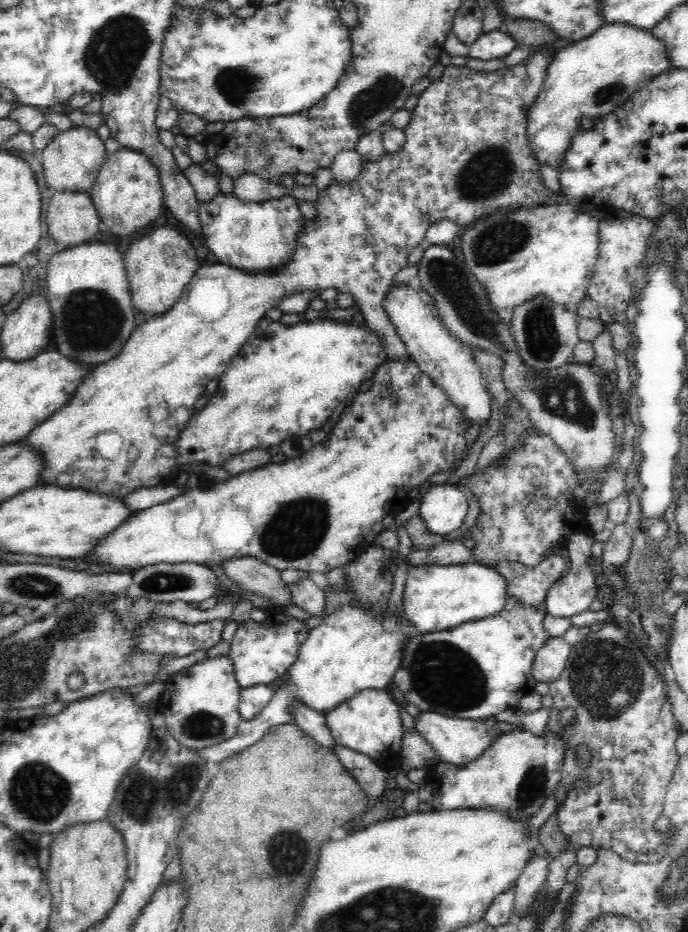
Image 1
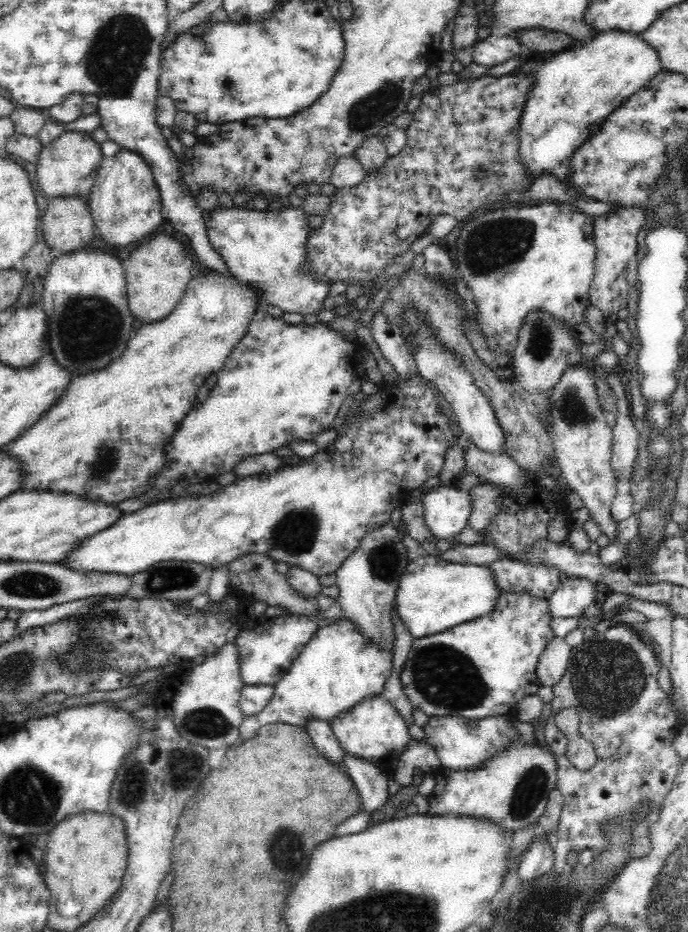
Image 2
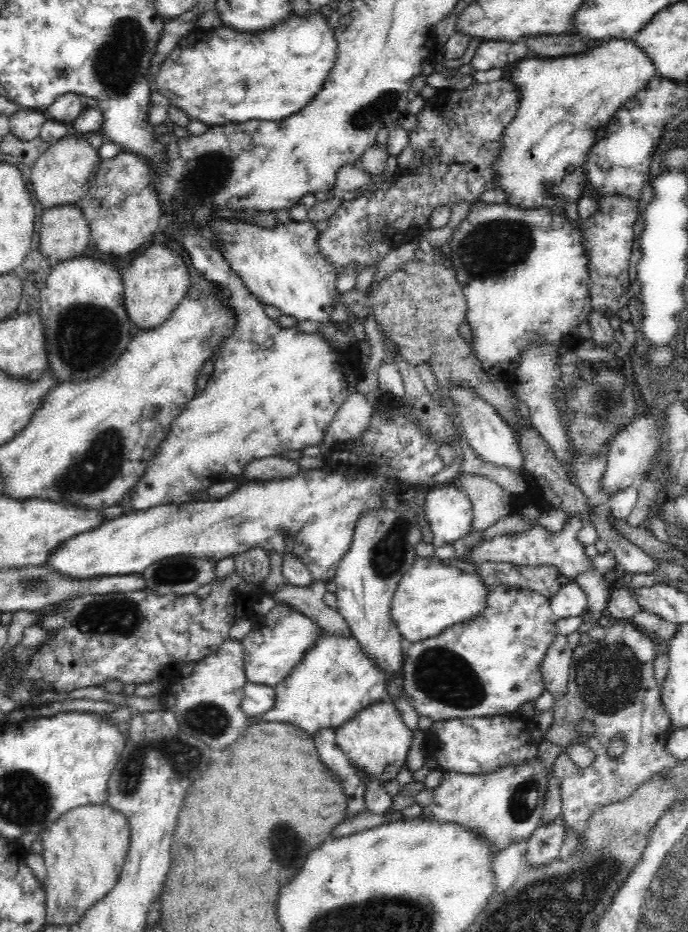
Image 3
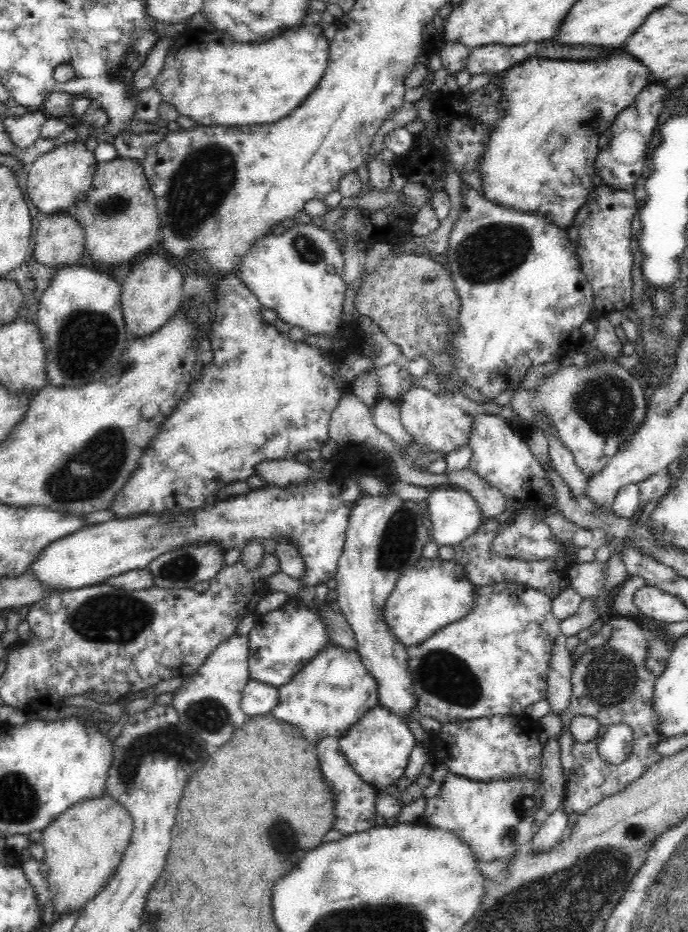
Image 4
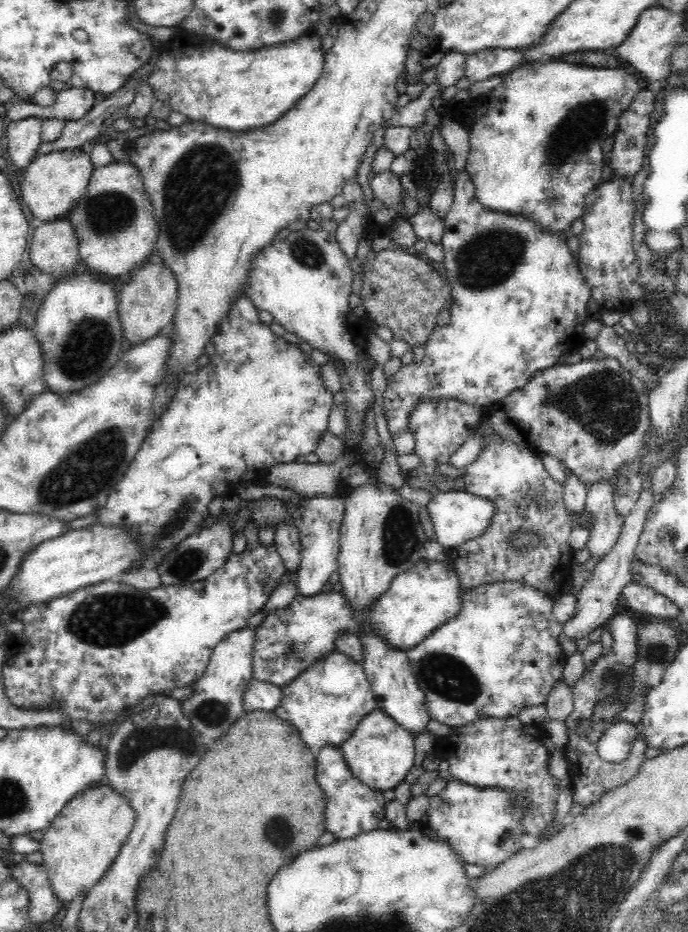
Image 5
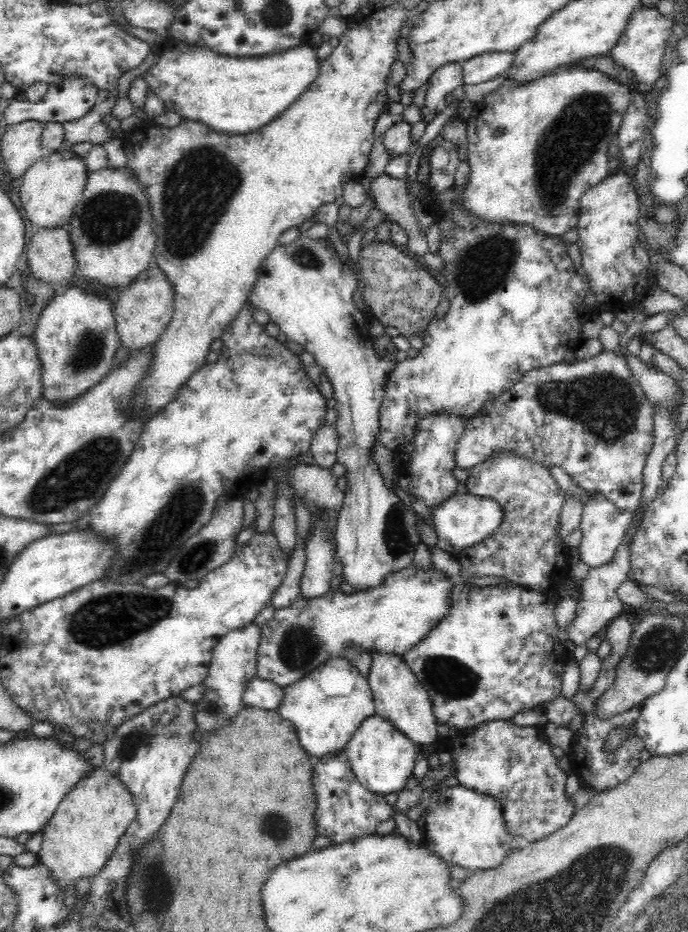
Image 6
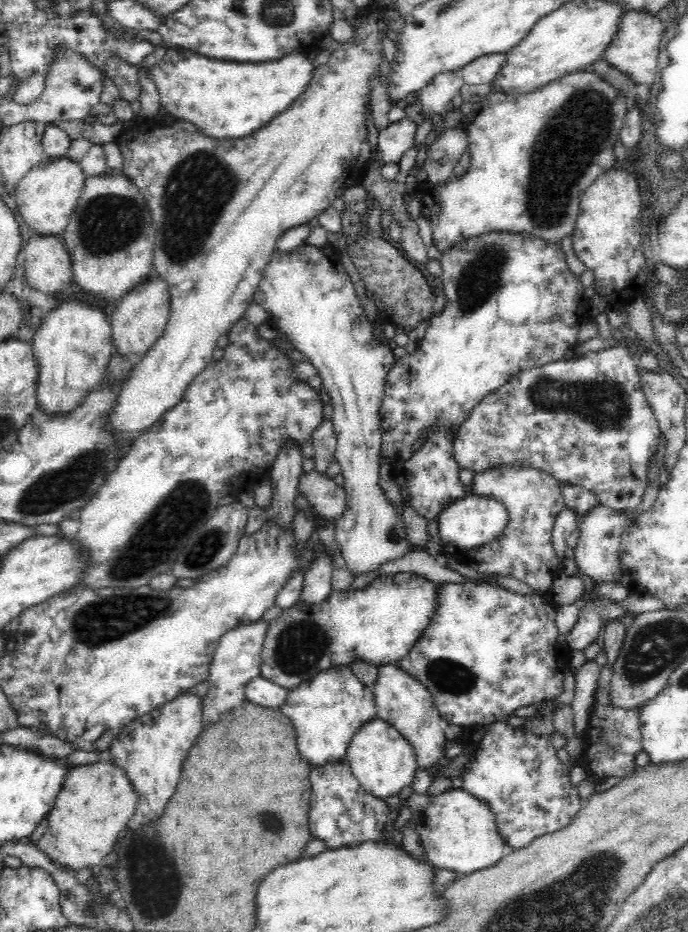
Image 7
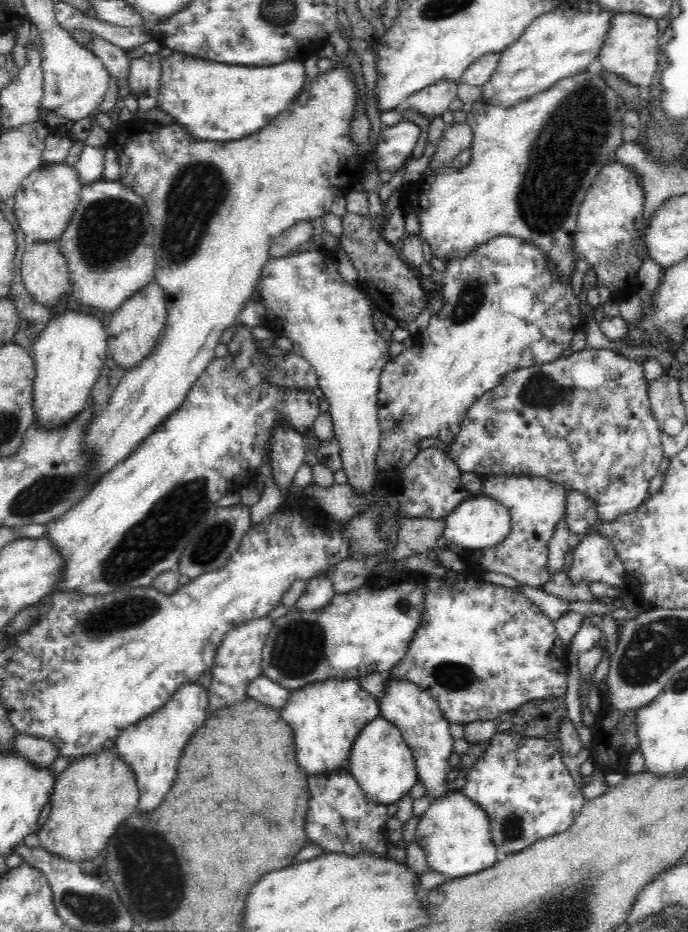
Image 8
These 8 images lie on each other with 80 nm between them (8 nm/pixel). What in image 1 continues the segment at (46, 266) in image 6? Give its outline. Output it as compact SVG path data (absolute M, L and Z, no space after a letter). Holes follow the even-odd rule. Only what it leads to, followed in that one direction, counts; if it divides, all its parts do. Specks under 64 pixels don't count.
M53 192L46 220L48 234L64 248L88 242L101 230L90 192Z

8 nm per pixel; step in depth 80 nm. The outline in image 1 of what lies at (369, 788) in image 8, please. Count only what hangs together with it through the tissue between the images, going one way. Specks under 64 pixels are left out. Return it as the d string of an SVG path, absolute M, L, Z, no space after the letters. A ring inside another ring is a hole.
M368 688L362 691L358 700L350 700L346 708L338 708L338 712L326 712L323 715L336 743L342 744L342 747L350 751L360 752L374 762L386 763L388 771L394 773L396 759L401 756L402 736L405 730L398 712L398 704L391 693Z

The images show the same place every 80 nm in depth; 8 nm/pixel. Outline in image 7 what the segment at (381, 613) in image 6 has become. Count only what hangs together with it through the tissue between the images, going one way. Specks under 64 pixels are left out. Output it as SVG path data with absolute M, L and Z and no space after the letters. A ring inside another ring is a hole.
M396 572L380 575L360 590L332 589L328 598L320 603L298 600L292 607L282 609L279 616L267 624L259 675L274 681L282 688L290 689L312 679L318 672L330 671L332 666L352 665L350 662L353 659L369 660L375 666L394 665L410 652L429 625L438 608L437 588L440 585L442 583L433 583L413 572Z

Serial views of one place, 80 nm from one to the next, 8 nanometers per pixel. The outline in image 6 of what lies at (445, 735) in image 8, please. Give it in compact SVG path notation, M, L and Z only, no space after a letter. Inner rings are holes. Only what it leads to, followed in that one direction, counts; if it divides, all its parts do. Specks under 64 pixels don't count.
M383 651L370 652L370 670L367 681L373 692L376 714L391 722L399 732L404 733L419 749L440 743L437 734L437 718L432 711L429 693L418 682L415 674L407 667L402 655L386 655Z

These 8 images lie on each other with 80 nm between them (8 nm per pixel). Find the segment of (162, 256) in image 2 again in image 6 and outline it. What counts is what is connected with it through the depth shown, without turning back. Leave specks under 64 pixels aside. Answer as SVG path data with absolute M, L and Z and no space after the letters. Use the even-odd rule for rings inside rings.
M152 258L149 268L146 268L146 271L143 271L133 284L124 288L119 296L118 302L114 305L115 327L118 331L119 342L131 350L153 346L166 330L174 314L174 291L172 284L167 280L166 273Z

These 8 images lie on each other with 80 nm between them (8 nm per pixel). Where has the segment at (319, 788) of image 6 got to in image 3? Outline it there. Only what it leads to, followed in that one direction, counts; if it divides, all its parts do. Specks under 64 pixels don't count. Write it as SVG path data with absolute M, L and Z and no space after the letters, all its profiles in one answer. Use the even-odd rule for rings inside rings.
M323 729L322 732L318 732L318 736L314 736L313 742L319 758L322 758L322 763L328 770L334 772L336 779L342 782L344 790L348 792L350 800L348 800L348 816L346 818L352 818L354 814L366 811L363 792L365 788L354 771L355 767L338 747L335 730Z

